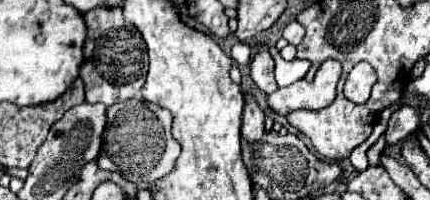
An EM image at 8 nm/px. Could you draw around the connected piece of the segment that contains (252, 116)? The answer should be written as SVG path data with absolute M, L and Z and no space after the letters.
M246 94L244 112L242 112L242 136L250 142L260 140L264 134L264 112L258 106L254 94Z

